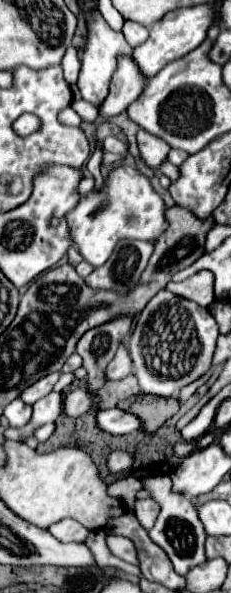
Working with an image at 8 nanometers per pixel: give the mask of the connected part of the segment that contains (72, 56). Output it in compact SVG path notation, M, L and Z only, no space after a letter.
M74 48L64 54L64 58L62 58L62 68L64 68L64 78L68 80L68 84L70 84L70 86L76 86L78 72L80 72L80 60L78 60L78 52L76 52Z

